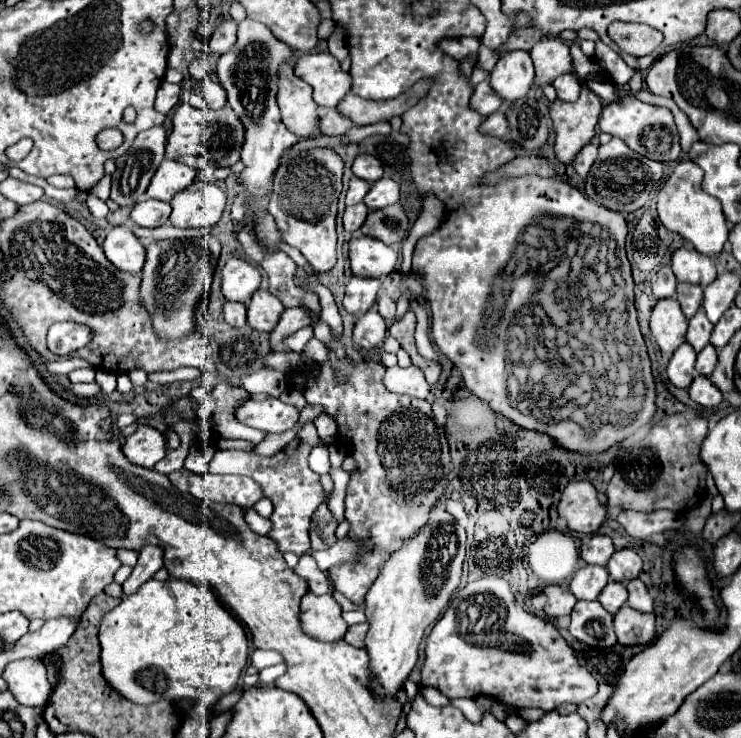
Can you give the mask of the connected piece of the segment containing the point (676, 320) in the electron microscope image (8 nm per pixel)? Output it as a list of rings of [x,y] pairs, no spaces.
[[[660,299],[650,317],[652,335],[662,353],[674,353],[686,341],[688,319],[676,299]]]

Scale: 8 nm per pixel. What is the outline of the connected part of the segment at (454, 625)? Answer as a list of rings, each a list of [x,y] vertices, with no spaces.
[[[482,577],[472,581],[450,599],[448,609],[426,639],[422,685],[438,687],[446,697],[486,695],[514,709],[540,707],[544,711],[554,711],[562,703],[578,705],[598,689],[598,681],[578,663],[574,649],[564,641],[558,629],[542,617],[524,611],[516,603],[508,581],[500,577]]]

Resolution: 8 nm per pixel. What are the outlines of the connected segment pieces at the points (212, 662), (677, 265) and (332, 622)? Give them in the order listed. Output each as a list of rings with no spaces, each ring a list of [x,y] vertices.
[[[150,579],[134,595],[124,597],[122,603],[102,619],[100,645],[104,677],[126,699],[144,705],[158,699],[186,701],[204,715],[212,711],[222,695],[236,689],[240,673],[249,665],[248,638],[242,625],[220,605],[210,587],[180,579]]]
[[[680,247],[672,253],[672,271],[678,281],[700,287],[710,285],[718,275],[716,261],[708,259],[708,255],[700,255],[692,247]]]
[[[308,591],[302,597],[302,627],[308,631],[308,635],[324,641],[342,639],[348,625],[342,619],[342,609],[334,601],[332,593],[326,595],[314,595]]]

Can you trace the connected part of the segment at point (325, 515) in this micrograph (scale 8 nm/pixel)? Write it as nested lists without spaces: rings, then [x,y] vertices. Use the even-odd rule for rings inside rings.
[[[324,501],[324,503],[316,509],[316,513],[312,515],[312,523],[336,523],[336,519],[332,517],[326,501]]]

